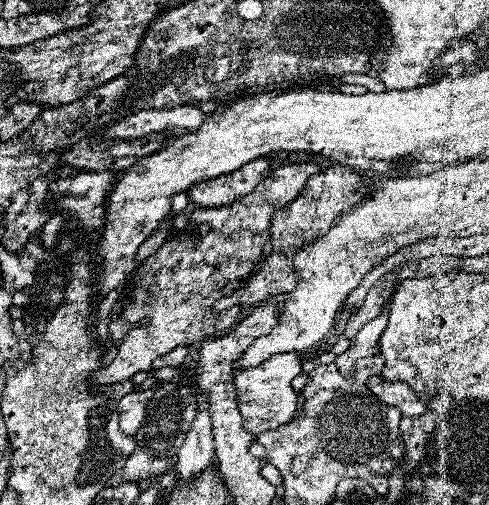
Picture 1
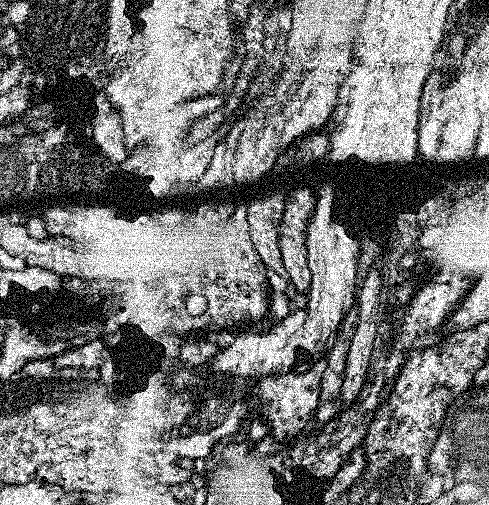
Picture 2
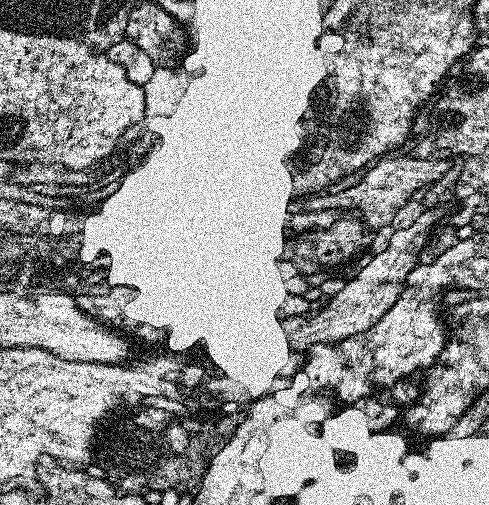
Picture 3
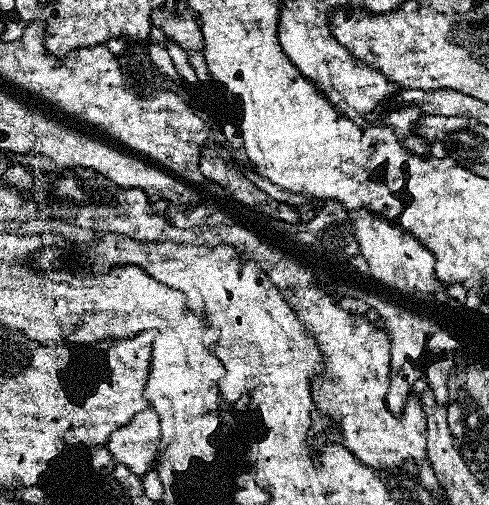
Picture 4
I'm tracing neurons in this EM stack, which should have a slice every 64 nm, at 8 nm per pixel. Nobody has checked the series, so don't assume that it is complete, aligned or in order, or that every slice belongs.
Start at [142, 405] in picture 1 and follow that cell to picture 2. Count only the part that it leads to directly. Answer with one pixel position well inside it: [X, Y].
[91, 355]

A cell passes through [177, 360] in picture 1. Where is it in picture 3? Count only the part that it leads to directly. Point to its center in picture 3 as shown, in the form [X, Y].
[350, 181]

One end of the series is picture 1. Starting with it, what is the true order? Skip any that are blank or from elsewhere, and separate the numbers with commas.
1, 2, 3, 4

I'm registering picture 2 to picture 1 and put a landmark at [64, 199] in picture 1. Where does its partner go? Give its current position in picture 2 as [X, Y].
[291, 411]

